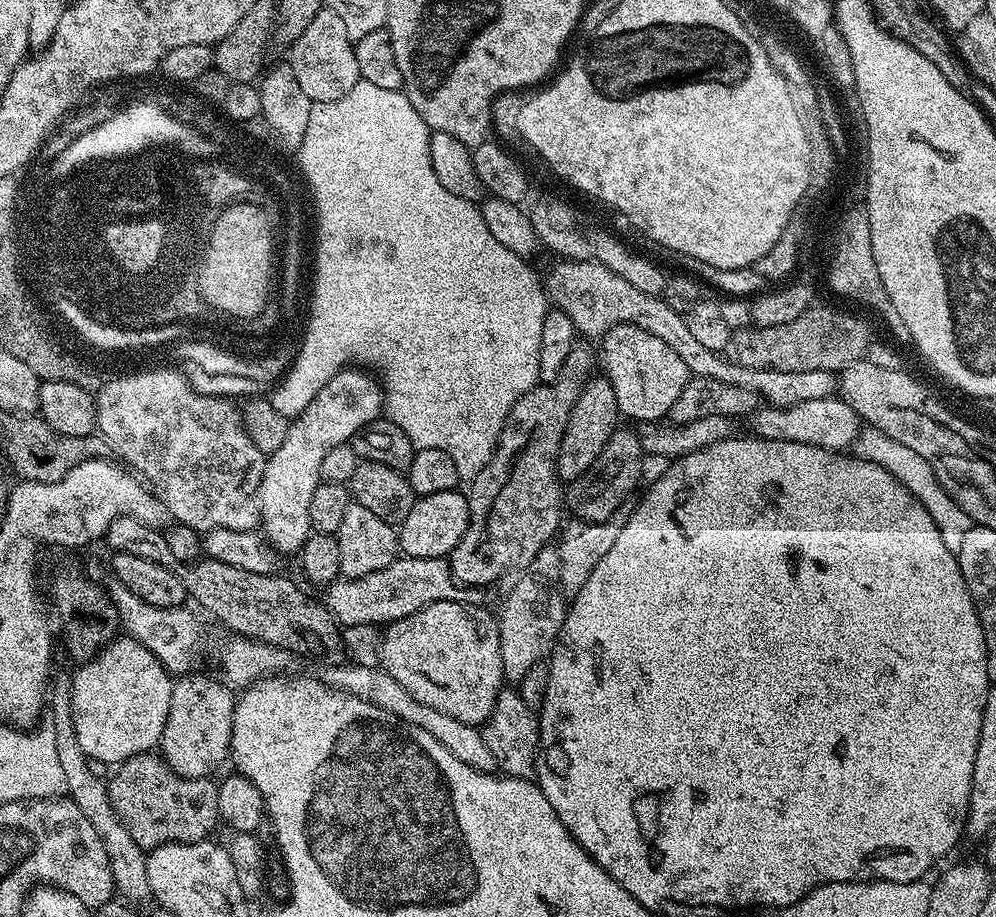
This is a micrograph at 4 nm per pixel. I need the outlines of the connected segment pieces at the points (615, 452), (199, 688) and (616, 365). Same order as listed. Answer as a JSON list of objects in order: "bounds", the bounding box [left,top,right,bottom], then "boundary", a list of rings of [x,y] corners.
[{"bounds":[566,427,646,522],"boundary":[[[617,427],[616,432],[602,446],[602,454],[594,458],[594,466],[586,470],[577,480],[571,481],[566,488],[566,508],[572,511],[571,515],[578,520],[589,520],[590,522],[602,522],[622,506],[624,500],[629,499],[644,472],[644,460],[646,453],[640,445],[639,435],[635,431]]]},{"bounds":[158,675,237,778],"boundary":[[[181,675],[173,683],[168,724],[158,745],[159,755],[164,757],[170,770],[182,778],[211,777],[215,768],[229,763],[232,750],[232,719],[237,697],[233,689],[215,675],[196,675]]]},{"bounds":[599,324,690,422],"boundary":[[[633,324],[614,326],[599,344],[604,351],[602,372],[614,390],[614,398],[618,398],[621,417],[628,419],[629,416],[639,422],[663,421],[671,413],[678,394],[688,385],[690,373],[686,362],[682,362],[662,338],[654,338],[654,334]]]}]

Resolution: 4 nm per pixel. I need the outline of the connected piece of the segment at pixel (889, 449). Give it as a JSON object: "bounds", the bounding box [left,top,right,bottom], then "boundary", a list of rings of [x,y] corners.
{"bounds":[859,430,970,550],"boundary":[[[875,430],[861,431],[859,448],[861,457],[871,458],[876,464],[883,466],[890,474],[894,474],[896,480],[901,480],[912,491],[914,499],[926,509],[932,521],[938,526],[942,540],[948,548],[955,550],[962,546],[962,538],[966,538],[966,530],[970,526],[969,518],[952,501],[951,494],[938,482],[936,471],[926,462],[926,458],[918,458],[918,454],[914,454],[914,450],[907,446],[902,446],[902,442],[894,442],[894,438]]]}

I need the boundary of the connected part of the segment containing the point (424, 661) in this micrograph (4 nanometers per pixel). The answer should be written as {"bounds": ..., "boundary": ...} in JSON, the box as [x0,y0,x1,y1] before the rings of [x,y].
{"bounds":[380,600,506,726],"boundary":[[[457,600],[434,602],[383,629],[380,667],[406,686],[422,706],[442,710],[458,722],[482,726],[506,681],[500,653],[500,625],[480,604]]]}

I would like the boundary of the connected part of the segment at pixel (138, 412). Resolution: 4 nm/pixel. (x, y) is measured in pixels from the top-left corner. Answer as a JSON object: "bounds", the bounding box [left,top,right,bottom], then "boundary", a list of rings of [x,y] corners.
{"bounds":[95,366,266,534],"boundary":[[[172,366],[152,368],[149,376],[133,376],[129,372],[113,375],[112,378],[113,380],[105,379],[95,393],[99,435],[103,436],[105,445],[111,451],[113,448],[121,456],[119,459],[125,465],[131,466],[143,477],[171,519],[177,525],[190,527],[199,534],[219,528],[247,532],[259,529],[258,497],[266,455],[258,450],[245,428],[237,401],[198,393],[184,372]]]}

